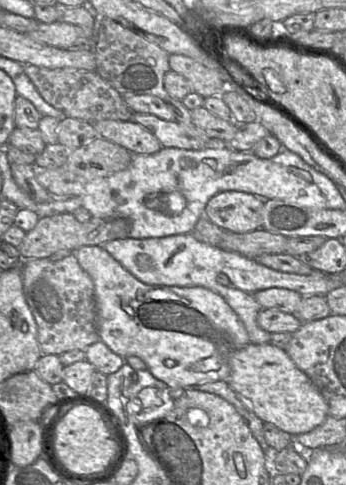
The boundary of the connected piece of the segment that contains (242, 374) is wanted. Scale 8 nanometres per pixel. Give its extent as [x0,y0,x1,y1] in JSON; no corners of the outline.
[228,343,329,436]

